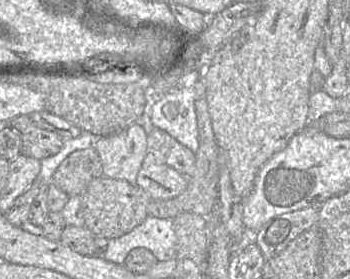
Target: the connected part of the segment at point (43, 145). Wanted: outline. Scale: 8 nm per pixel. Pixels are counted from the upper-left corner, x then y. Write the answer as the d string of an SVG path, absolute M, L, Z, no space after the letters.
M36 127L21 135L20 154L38 160L57 154L63 146L64 139L48 130Z

